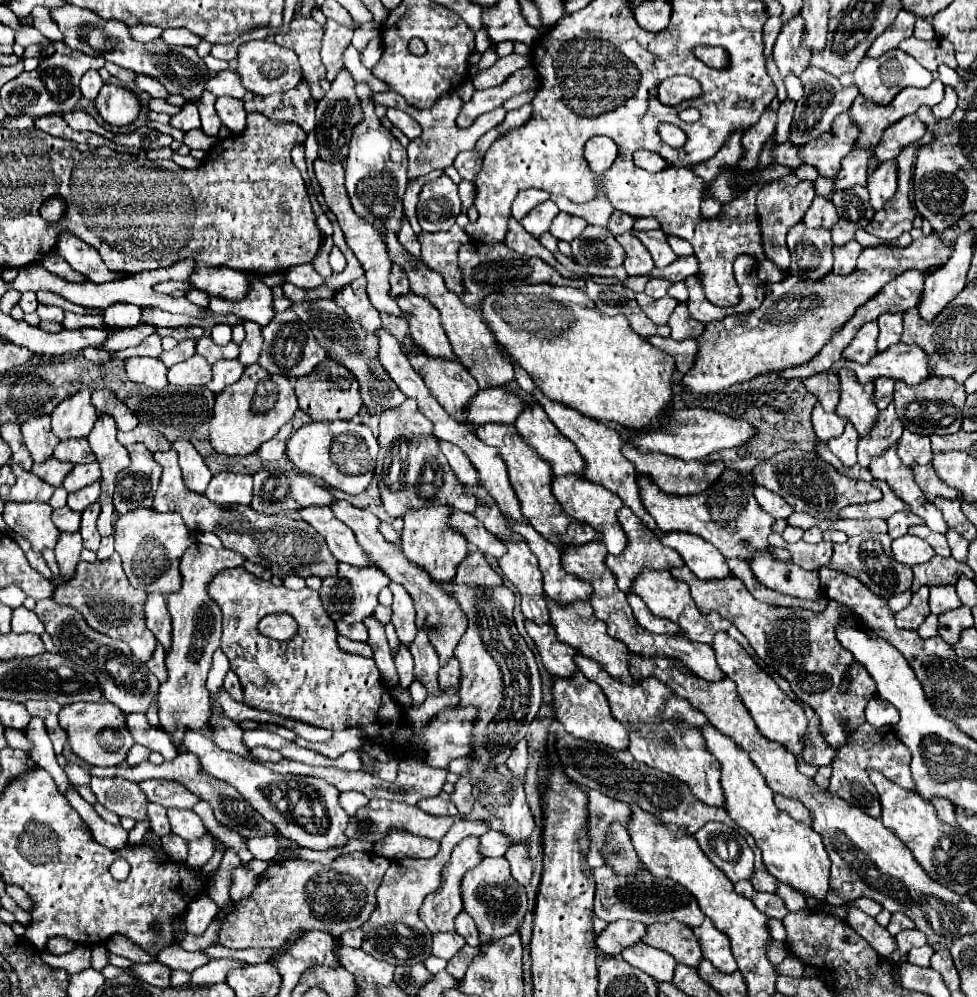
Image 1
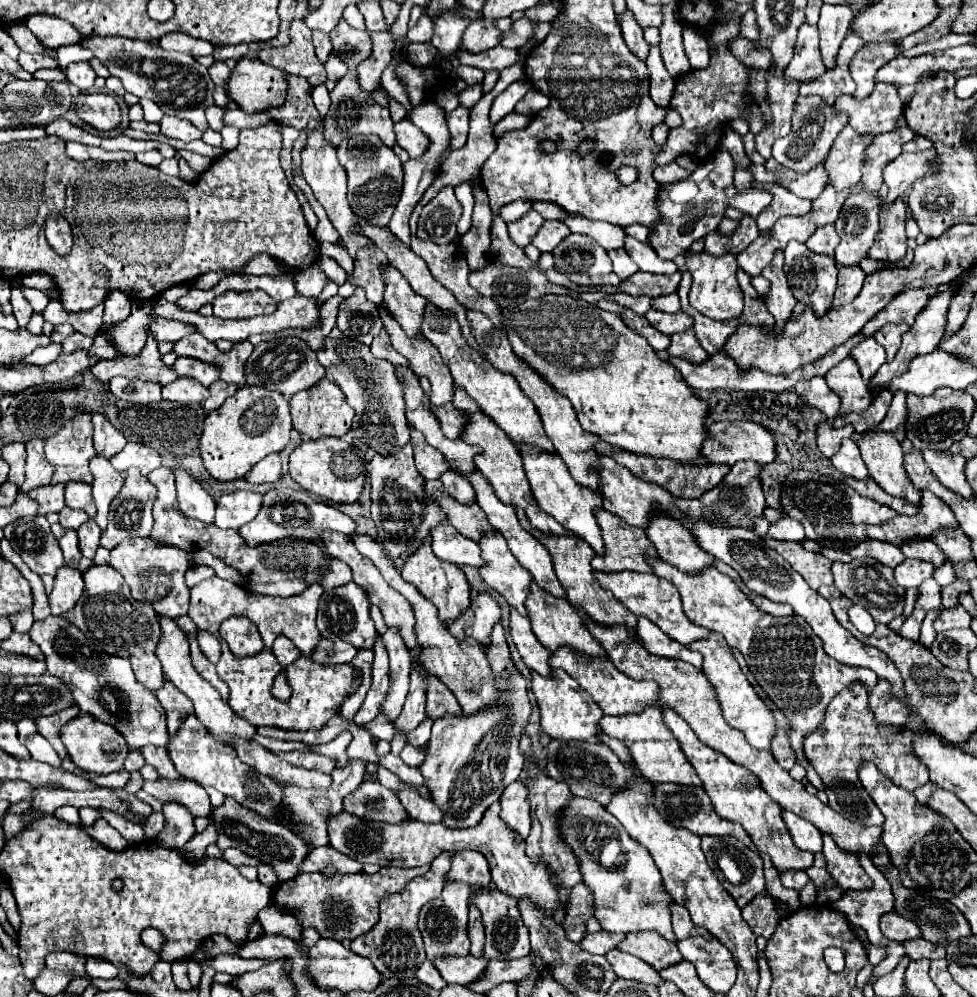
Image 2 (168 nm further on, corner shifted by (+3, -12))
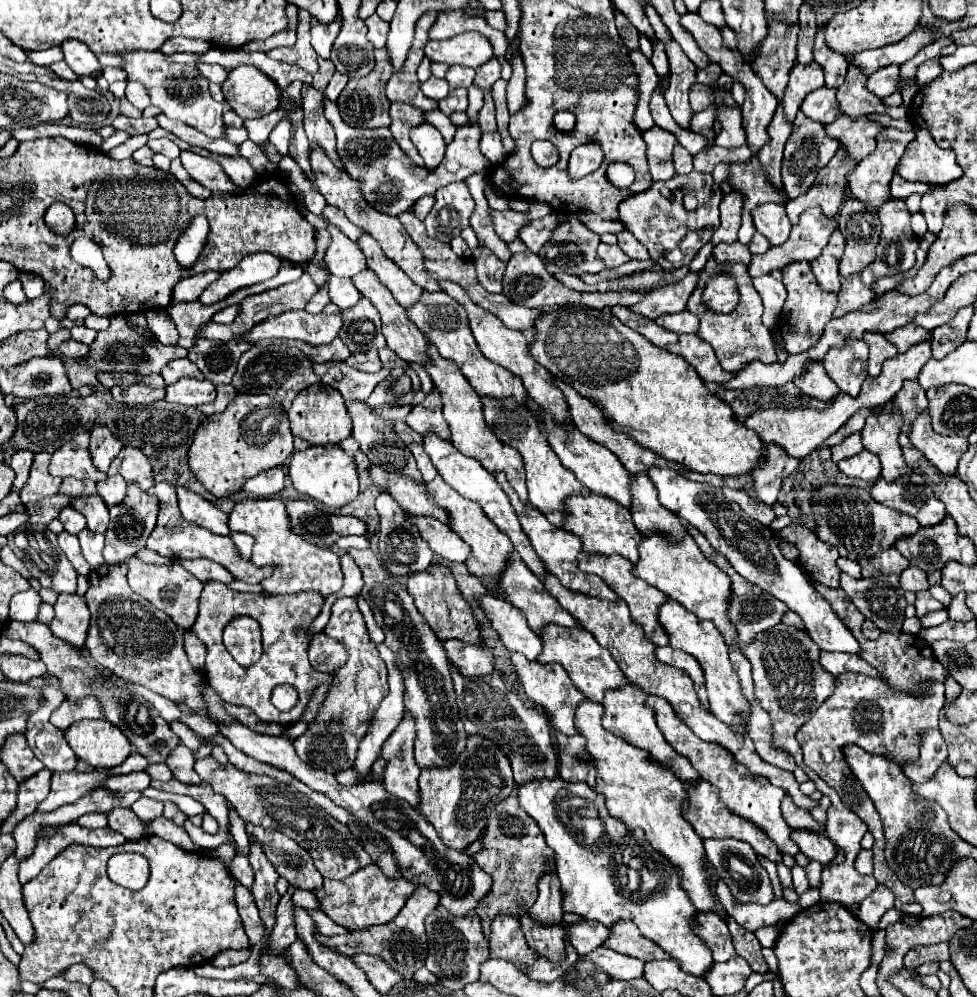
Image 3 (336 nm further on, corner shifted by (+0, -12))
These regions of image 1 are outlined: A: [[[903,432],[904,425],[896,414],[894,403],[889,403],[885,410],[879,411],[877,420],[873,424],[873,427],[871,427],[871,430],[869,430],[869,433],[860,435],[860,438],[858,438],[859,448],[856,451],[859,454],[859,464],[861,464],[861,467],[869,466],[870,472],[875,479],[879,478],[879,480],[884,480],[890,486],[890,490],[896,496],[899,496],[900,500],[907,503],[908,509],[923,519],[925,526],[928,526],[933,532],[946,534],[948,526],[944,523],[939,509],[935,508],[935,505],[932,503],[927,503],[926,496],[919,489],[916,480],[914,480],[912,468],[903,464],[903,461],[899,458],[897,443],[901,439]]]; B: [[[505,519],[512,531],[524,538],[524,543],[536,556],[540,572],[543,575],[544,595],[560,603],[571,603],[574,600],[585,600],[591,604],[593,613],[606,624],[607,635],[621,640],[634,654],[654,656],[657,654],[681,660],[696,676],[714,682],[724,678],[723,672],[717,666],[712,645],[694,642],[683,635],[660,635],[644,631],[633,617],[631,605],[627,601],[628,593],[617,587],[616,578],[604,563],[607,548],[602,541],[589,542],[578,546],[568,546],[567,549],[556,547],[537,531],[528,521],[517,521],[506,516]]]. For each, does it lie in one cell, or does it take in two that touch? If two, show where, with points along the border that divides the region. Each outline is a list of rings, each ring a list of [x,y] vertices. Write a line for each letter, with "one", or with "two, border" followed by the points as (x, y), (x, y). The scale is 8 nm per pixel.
A: two, border (896, 444), (892, 444), (875, 455), (869, 461), (869, 465)
B: two, border (561, 550), (560, 564), (590, 584), (588, 601)

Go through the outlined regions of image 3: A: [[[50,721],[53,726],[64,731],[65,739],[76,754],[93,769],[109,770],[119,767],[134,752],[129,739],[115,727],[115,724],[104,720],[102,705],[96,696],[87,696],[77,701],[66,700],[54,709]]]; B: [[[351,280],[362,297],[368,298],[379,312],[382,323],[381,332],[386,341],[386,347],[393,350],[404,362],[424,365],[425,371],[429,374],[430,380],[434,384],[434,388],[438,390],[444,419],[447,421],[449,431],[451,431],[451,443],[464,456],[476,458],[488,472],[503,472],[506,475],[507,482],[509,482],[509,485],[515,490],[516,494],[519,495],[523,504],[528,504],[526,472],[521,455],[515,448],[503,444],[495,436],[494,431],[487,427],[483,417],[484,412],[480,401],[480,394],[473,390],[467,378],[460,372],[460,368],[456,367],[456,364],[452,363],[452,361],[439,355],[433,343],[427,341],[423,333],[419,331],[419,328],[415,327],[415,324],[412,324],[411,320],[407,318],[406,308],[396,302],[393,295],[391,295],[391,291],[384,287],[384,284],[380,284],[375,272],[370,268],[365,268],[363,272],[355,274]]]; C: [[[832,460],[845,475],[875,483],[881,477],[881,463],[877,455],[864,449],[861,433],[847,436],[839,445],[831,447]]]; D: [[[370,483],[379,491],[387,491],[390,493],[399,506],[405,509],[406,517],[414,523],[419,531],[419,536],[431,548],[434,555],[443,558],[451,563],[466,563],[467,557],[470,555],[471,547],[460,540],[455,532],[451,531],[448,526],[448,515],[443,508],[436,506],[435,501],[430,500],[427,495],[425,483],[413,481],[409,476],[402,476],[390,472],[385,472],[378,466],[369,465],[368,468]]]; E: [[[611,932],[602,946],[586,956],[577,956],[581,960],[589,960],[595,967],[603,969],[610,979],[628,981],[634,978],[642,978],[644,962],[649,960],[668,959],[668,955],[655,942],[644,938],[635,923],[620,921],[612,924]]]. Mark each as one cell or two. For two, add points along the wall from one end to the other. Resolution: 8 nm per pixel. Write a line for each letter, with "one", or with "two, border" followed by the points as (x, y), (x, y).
A: two, border (103, 719), (78, 719), (64, 731)
B: two, border (428, 341), (426, 347), (429, 361), (423, 364)
C: two, border (863, 450), (849, 457), (836, 463)
D: two, border (406, 513), (427, 515), (447, 524)
E: two, border (602, 946), (638, 958), (643, 962)

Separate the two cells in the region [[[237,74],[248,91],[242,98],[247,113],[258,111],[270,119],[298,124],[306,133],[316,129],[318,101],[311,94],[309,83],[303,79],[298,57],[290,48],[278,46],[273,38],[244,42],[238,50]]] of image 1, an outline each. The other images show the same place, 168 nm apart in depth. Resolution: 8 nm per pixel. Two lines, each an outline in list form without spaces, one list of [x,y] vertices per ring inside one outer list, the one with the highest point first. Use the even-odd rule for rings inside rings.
[[[273,38],[244,42],[238,50],[237,74],[245,90],[261,96],[287,92],[295,88],[295,85],[303,79],[302,69],[295,52],[290,48],[278,46]]]
[[[305,79],[284,93],[261,96],[247,92],[242,101],[247,113],[258,111],[270,119],[298,124],[306,133],[316,129],[318,101],[311,94],[310,85]]]

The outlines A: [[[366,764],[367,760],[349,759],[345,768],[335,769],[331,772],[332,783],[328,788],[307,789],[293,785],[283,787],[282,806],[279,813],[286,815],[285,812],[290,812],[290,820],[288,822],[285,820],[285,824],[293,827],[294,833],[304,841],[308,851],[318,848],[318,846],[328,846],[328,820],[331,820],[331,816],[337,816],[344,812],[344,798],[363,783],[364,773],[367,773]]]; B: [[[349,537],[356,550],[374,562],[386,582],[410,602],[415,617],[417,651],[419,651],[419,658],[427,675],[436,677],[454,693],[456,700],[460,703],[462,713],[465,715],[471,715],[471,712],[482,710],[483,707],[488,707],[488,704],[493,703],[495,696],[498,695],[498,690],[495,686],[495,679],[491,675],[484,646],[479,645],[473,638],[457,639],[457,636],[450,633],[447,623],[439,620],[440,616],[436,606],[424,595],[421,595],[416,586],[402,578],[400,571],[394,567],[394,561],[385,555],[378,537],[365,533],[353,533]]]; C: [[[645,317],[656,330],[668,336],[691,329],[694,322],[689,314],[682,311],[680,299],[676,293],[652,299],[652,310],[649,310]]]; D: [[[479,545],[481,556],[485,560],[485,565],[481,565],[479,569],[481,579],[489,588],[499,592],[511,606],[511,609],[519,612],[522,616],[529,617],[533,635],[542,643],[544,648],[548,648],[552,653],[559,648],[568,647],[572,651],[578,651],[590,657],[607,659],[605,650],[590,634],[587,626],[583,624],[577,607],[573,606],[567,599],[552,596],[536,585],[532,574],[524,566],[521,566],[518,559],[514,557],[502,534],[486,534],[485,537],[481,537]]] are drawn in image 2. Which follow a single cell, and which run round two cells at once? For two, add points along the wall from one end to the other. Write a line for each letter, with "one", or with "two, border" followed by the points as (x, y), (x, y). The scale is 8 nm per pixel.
A: one
B: one
C: two, border (652, 309), (660, 309), (664, 312), (674, 312), (681, 309)
D: two, border (533, 581), (529, 585), (529, 592), (524, 603), (529, 616)

